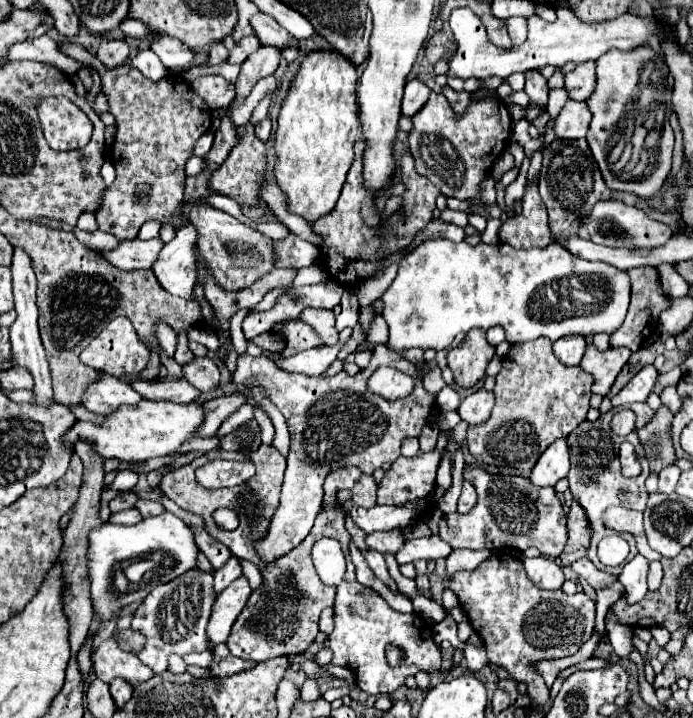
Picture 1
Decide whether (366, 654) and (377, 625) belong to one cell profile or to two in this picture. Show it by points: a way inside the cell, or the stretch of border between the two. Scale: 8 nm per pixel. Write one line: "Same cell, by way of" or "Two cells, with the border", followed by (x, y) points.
Same cell, by way of (366, 640)

